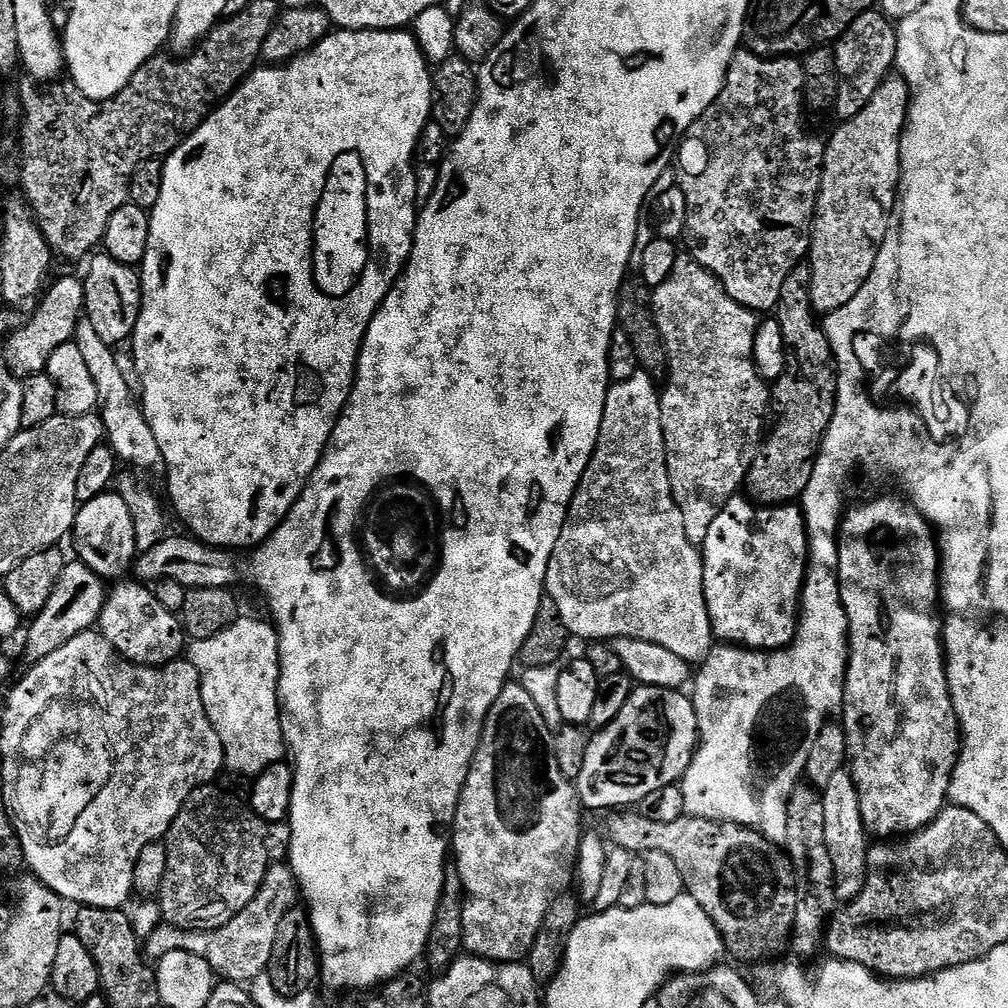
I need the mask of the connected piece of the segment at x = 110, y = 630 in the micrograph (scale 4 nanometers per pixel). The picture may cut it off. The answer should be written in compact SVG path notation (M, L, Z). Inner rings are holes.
M136 580L109 589L98 630L121 657L142 666L162 666L179 659L188 642L181 619L167 610L147 585Z

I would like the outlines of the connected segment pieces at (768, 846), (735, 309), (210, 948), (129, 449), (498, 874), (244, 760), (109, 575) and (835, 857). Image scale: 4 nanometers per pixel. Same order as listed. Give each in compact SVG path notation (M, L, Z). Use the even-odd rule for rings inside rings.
M620 810L609 816L612 817L608 820L606 840L611 847L633 854L661 852L677 864L682 873L685 893L693 896L698 906L714 922L730 956L732 954L738 960L752 962L770 955L791 937L797 900L792 864L785 853L760 832L743 828L740 824L725 824L687 814L678 818L678 822L650 822L650 818L641 816L636 810ZM746 928L762 928L761 937L746 938Z
M688 254L678 256L670 276L653 291L652 309L660 337L664 343L664 349L668 355L666 383L660 392L660 413L662 414L662 434L666 446L666 470L670 474L670 490L674 494L674 502L678 506L678 510L682 510L682 522L686 526L686 538L690 538L690 542L694 545L703 546L706 542L706 534L710 534L710 525L714 522L714 518L718 518L718 514L725 508L728 499L737 495L741 491L742 485L747 481L748 471L752 463L755 462L756 455L760 452L760 445L764 443L766 425L770 420L770 384L769 381L760 377L754 362L754 338L756 337L758 320L750 309L733 303L731 298L724 295L724 287L721 286L719 280L695 263L691 255ZM719 310L722 314L716 316Z
M284 862L273 863L253 901L225 925L212 931L188 931L163 922L146 939L146 952L156 962L166 954L174 954L174 950L198 954L198 958L208 961L217 977L228 982L250 982L255 976L265 975L270 950L274 950L274 937L278 934L278 922L282 922L297 900L298 889L292 869Z
M81 319L76 328L74 342L78 350L82 350L82 358L86 358L86 366L94 382L98 386L98 415L104 424L107 443L121 461L133 464L136 468L156 468L164 464L158 442L154 438L154 430L144 417L144 410L137 393L128 388L126 378L118 371L116 352L113 345L102 342L98 338L94 326L90 326L88 319ZM136 395L136 396L135 396Z
M509 682L505 684L502 694L490 706L490 714L484 720L484 728L480 731L480 745L472 759L472 765L468 771L468 777L464 783L464 789L460 795L460 801L456 807L456 816L460 819L460 824L451 825L453 832L450 846L456 864L455 871L462 878L464 888L464 904L461 908L460 923L463 934L463 949L480 959L492 960L496 963L519 963L523 961L534 944L534 937L538 934L538 929L542 924L542 919L546 916L546 910L552 904L554 896L560 895L567 889L566 878L568 872L572 870L572 863L578 859L580 842L584 835L584 827L580 822L580 812L582 805L580 797L576 795L576 785L573 781L567 780L559 770L558 760L555 758L553 748L553 737L546 722L543 721L542 714L538 706L530 698L520 682Z
M237 618L226 630L222 630L210 638L206 638L205 640L192 640L190 647L187 649L186 656L200 675L201 701L205 706L208 720L214 726L214 730L224 747L224 768L227 771L232 771L236 776L255 778L264 773L267 768L273 768L274 765L281 763L286 756L284 731L280 725L280 643L278 642L278 634L276 633L275 627L267 619L264 619L265 621L244 619Z
M107 492L89 504L79 505L76 513L76 552L79 563L86 565L94 574L111 582L131 571L138 554L136 547L135 525L133 516L125 500L116 492Z
M843 767L822 790L824 813L826 814L826 847L830 852L836 875L836 895L841 901L854 899L864 889L868 877L868 849L870 835L864 828L862 812L859 810L858 790L851 771Z

